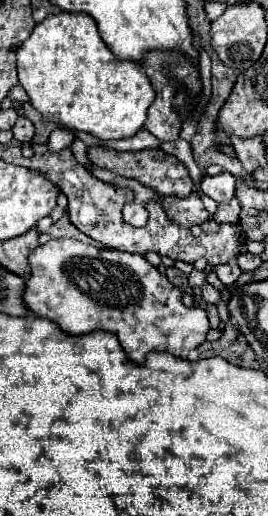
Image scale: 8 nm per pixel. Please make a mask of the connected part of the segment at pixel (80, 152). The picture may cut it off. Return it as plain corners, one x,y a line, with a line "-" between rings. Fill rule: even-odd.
76,139
72,143
70,149
78,163
82,164
83,166
87,166
88,164
91,164
91,162
87,157
87,146
84,145
86,144
82,140

